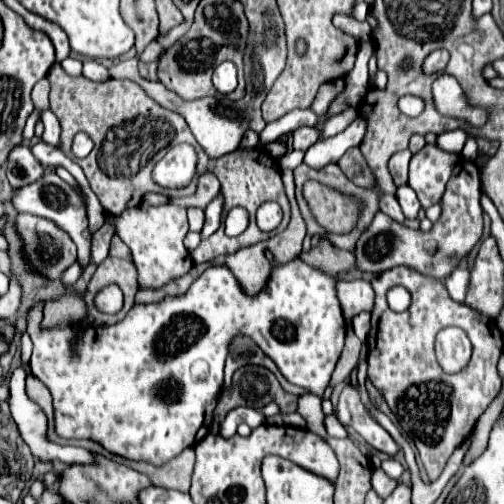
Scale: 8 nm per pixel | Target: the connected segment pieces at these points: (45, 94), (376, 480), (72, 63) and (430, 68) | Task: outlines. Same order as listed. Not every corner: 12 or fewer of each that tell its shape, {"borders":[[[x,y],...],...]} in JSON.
{"borders":[[[41,79],[33,87],[37,109],[49,107],[49,81]],[[381,469],[373,473],[373,489],[383,499],[389,497],[397,481]],[[67,57],[61,67],[69,77],[81,77],[81,61]],[[437,49],[425,59],[427,73],[441,71],[449,61],[445,49]]]}

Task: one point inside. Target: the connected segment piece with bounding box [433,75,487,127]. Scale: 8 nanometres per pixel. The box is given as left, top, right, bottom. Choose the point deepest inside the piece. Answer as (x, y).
(449, 100)

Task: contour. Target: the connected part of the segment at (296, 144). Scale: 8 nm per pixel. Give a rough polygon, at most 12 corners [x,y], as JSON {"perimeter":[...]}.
{"perimeter":[[314,127],[293,131],[293,149],[309,149],[320,137]]}

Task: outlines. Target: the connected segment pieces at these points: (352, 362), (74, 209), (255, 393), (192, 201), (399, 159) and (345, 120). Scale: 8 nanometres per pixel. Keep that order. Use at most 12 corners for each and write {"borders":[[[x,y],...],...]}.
{"borders":[[[347,329],[345,347],[331,385],[349,379],[357,365],[361,341]],[[57,173],[19,189],[13,205],[65,229],[77,262],[90,261],[81,187]],[[257,365],[235,371],[229,399],[213,411],[223,421],[235,407],[263,409],[275,401],[295,411],[297,397]],[[211,175],[199,177],[193,197],[173,199],[181,207],[201,207],[219,193],[219,181]],[[409,149],[389,159],[389,173],[397,187],[407,183],[413,153]],[[345,109],[343,115],[325,123],[323,137],[341,133],[353,119],[357,109]]]}

